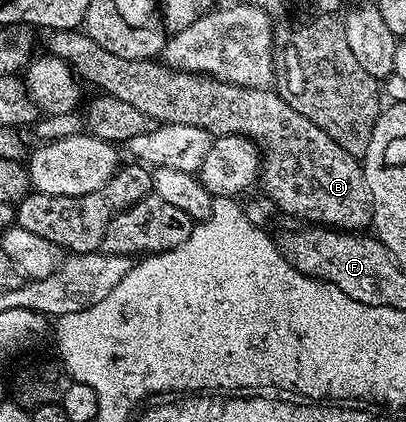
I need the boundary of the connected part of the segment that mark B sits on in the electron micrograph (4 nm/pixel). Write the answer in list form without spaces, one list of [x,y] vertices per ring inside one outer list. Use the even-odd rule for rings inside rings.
[[[81,29],[76,30],[51,30],[48,38],[50,38],[49,53],[55,58],[64,60],[70,65],[71,70],[78,75],[83,83],[91,82],[97,89],[104,94],[116,96],[116,100],[124,100],[128,104],[133,104],[138,111],[144,112],[144,116],[150,118],[154,124],[192,124],[196,128],[204,128],[210,135],[217,136],[219,134],[239,134],[251,140],[257,145],[260,154],[260,186],[266,189],[266,194],[283,210],[286,214],[291,214],[294,218],[303,218],[303,223],[317,224],[327,228],[333,228],[343,232],[362,232],[362,230],[371,225],[372,215],[370,213],[370,193],[366,187],[366,177],[362,171],[362,162],[357,157],[348,152],[344,152],[344,148],[340,148],[340,144],[336,144],[336,140],[332,140],[332,136],[328,136],[328,132],[324,132],[320,128],[316,128],[316,124],[312,124],[312,120],[308,120],[308,116],[300,116],[300,112],[296,112],[296,108],[292,108],[286,103],[286,99],[280,97],[277,89],[274,88],[248,88],[247,86],[237,86],[231,82],[225,82],[219,78],[210,78],[207,74],[189,74],[187,70],[171,70],[169,66],[158,60],[141,58],[140,60],[128,60],[124,56],[116,56],[113,52],[108,52],[108,48],[100,48],[100,44],[96,44],[96,40],[92,40],[92,36],[88,36]]]

